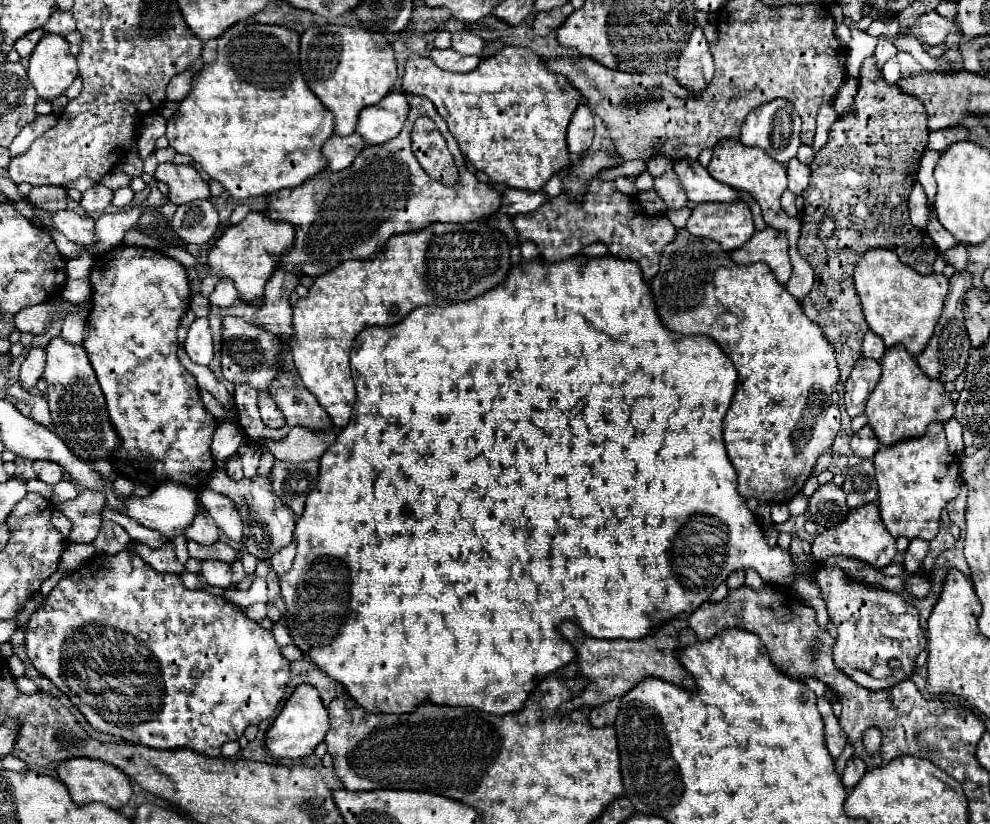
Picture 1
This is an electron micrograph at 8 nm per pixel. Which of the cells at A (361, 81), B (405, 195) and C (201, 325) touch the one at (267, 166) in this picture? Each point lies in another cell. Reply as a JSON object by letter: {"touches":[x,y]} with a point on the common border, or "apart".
{"A":{"touches":[311,89]},"B":{"touches":[297,185]},"C":"apart"}

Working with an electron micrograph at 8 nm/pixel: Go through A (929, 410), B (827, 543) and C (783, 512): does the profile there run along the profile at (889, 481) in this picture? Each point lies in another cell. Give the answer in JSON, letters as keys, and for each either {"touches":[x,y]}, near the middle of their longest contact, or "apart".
{"A":{"touches":[913,437]},"B":{"touches":[884,523]},"C":"apart"}

